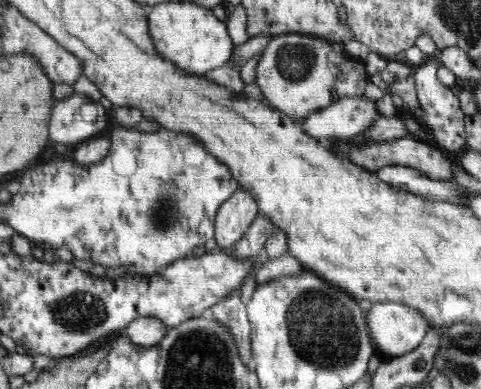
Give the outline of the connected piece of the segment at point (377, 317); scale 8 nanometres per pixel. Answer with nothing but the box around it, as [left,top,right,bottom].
[365,302,431,358]

